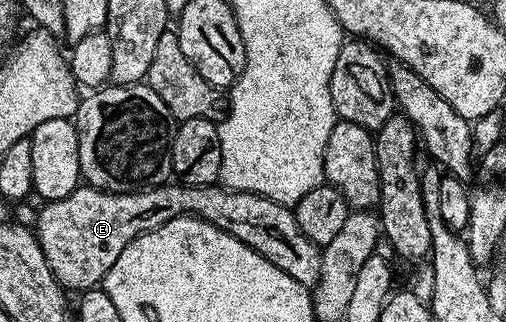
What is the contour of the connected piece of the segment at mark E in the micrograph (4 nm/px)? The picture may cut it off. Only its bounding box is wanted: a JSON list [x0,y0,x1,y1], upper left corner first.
[36,181,321,293]

